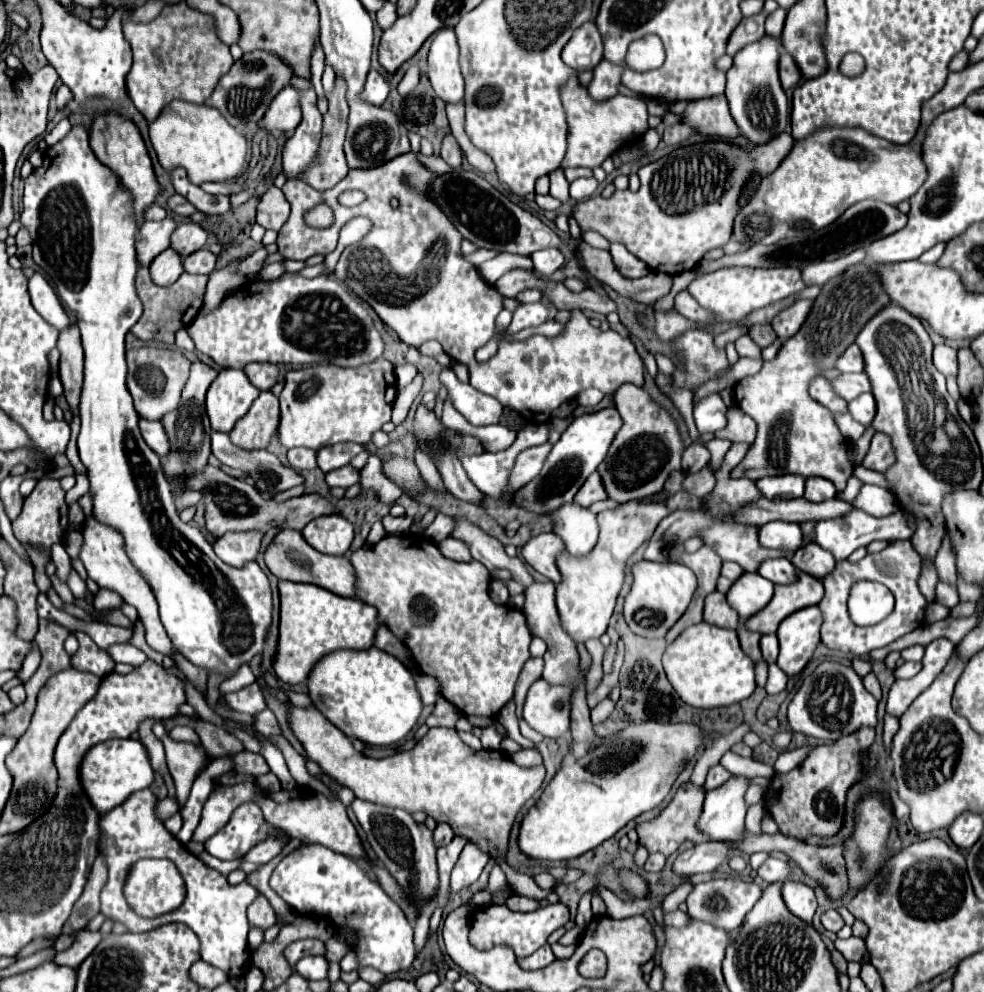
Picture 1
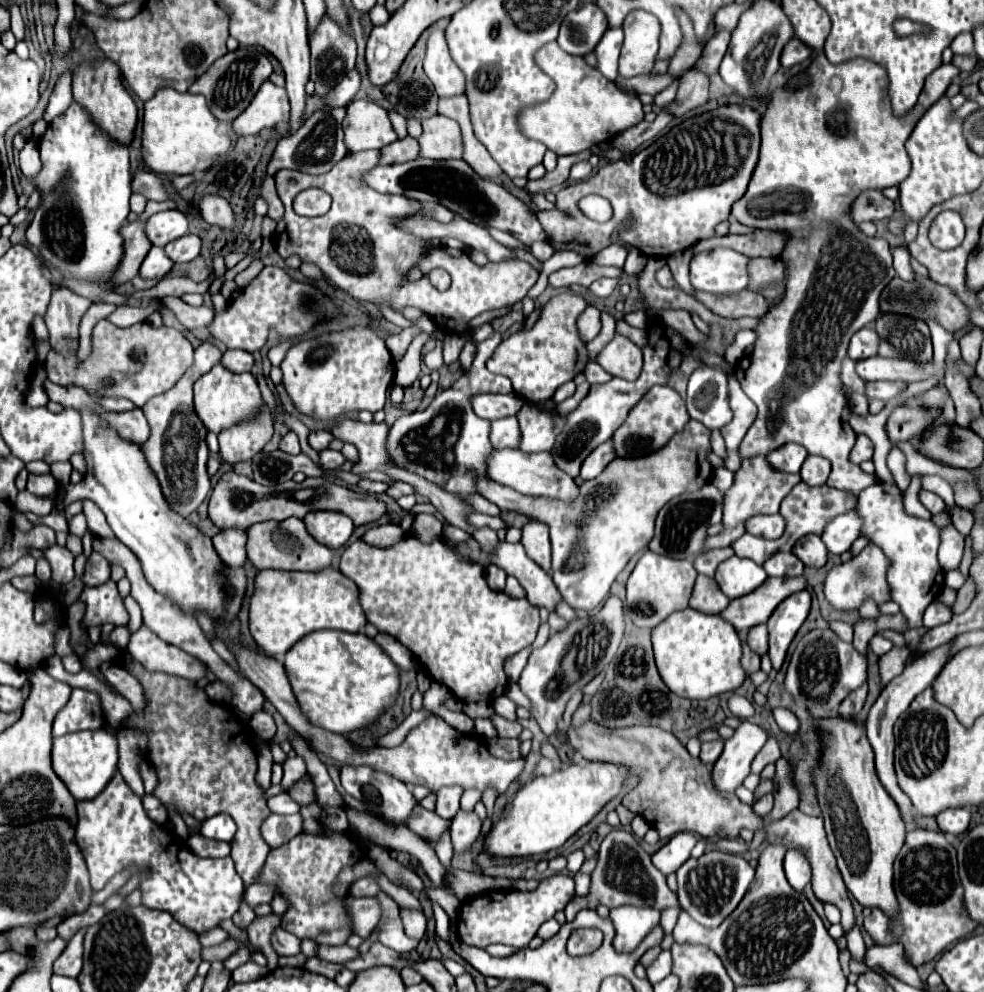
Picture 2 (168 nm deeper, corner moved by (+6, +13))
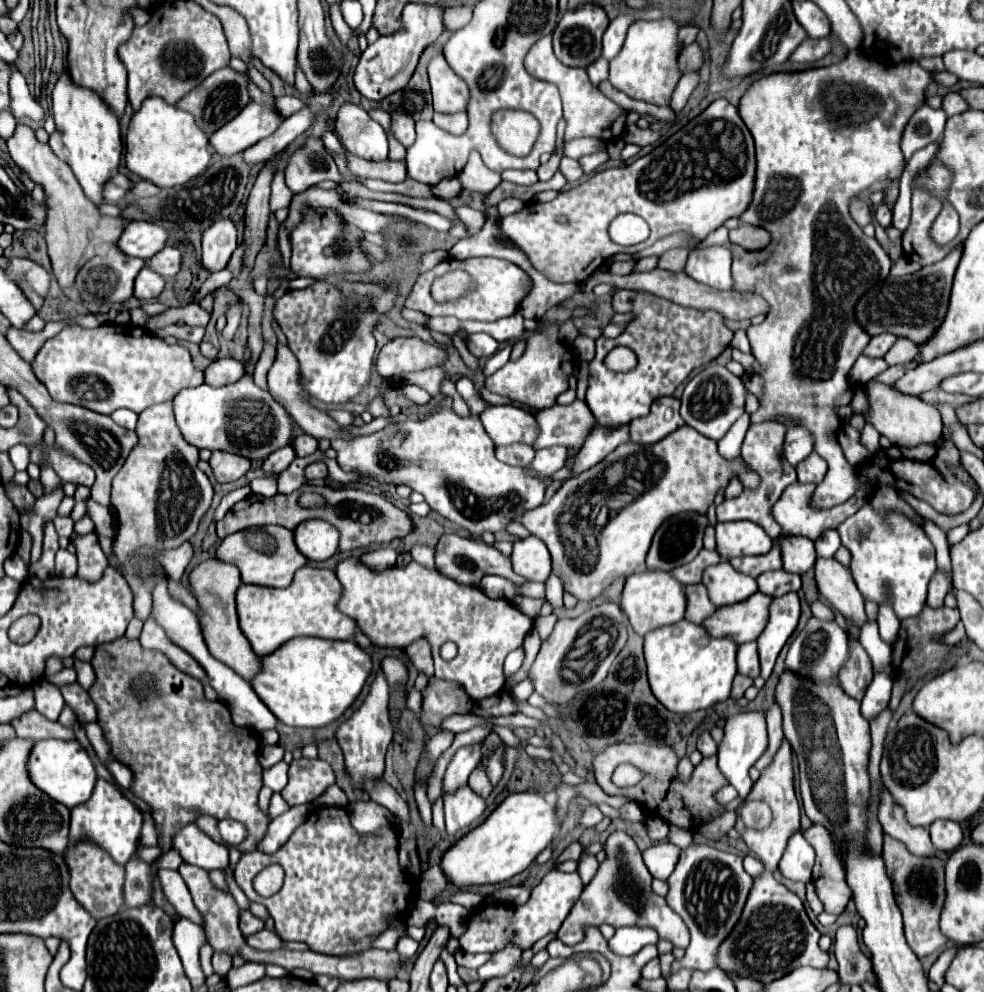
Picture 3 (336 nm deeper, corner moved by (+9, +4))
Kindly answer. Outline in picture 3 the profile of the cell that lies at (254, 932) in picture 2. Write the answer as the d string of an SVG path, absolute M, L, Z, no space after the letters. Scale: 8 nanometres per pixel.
M244 910L244 912L240 914L240 930L242 930L244 936L256 934L256 932L260 932L262 928L264 928L264 922L262 922L260 918L256 918L252 912Z

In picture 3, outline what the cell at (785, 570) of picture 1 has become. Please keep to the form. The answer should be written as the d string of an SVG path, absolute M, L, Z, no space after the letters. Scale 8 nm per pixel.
M786 570L764 572L756 580L758 580L758 590L768 594L768 596L784 596L788 592L798 592L800 590L800 576L790 574Z

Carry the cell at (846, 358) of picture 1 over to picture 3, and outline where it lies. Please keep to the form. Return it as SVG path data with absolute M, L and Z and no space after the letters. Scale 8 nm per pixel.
M878 334L862 350L862 354L864 356L872 356L872 358L882 358L888 352L888 348L894 344L894 340L896 340L896 336L892 336L892 334Z

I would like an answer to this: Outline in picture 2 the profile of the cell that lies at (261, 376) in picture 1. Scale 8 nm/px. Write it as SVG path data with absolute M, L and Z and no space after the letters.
M227 349L223 353L221 361L233 373L245 373L245 371L251 371L251 367L253 367L253 357L247 351L231 351L231 349Z

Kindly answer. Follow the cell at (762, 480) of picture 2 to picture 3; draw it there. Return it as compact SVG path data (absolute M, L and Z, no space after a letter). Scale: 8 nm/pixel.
M752 424L748 428L744 446L742 446L742 460L748 468L752 468L752 472L756 472L760 476L760 484L758 484L758 488L744 488L742 494L736 498L724 500L716 508L716 520L750 520L750 522L756 522L758 526L762 526L768 532L768 536L772 536L772 538L776 538L780 534L780 526L772 516L772 506L782 496L782 492L790 484L796 482L796 470L782 458L784 434L786 434L784 424Z

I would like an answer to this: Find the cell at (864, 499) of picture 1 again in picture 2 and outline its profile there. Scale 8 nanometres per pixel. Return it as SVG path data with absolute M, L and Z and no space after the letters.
M875 483L859 493L857 511L863 519L861 537L867 537L869 543L877 545L891 563L887 571L887 583L891 587L891 599L901 607L901 613L907 617L909 627L921 627L923 611L935 599L935 579L941 571L937 563L937 549L939 549L939 529L933 521L915 519L915 515L907 515L903 511L903 495L897 487L889 483Z

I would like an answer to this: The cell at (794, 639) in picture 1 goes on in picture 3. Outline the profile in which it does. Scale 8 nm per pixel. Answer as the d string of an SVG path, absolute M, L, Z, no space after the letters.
M788 592L780 598L772 600L772 608L770 608L770 618L768 624L764 628L764 632L760 634L758 642L758 654L760 654L760 666L762 666L762 678L768 680L774 668L774 662L780 654L780 650L784 648L784 644L788 642L788 638L792 636L792 632L796 630L800 620L800 600L796 592Z

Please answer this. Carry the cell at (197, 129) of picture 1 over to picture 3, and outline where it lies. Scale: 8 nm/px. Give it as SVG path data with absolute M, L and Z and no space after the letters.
M158 96L146 98L142 102L142 108L132 116L130 120L130 128L128 128L128 136L126 136L126 166L132 174L160 186L160 188L170 188L170 186L180 186L186 184L188 180L196 178L198 174L202 174L212 158L212 148L210 148L210 140L208 136L196 126L194 116L190 112L184 112L168 102L164 102Z

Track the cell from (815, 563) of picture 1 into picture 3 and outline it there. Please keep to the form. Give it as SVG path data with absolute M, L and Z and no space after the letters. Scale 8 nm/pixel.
M790 536L780 540L782 552L784 552L784 570L792 574L806 574L816 564L816 548L814 542L800 536Z

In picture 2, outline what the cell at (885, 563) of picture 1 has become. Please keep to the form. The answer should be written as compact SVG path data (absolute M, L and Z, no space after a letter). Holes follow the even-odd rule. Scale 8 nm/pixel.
M867 545L855 559L841 563L837 567L833 567L825 579L825 597L831 605L835 605L835 609L859 609L859 605L863 603L863 599L873 597L879 605L889 601L889 585L885 581L885 573L887 573L889 561L883 555L883 551L879 551L879 547L875 545ZM857 573L861 573L861 577L857 577Z

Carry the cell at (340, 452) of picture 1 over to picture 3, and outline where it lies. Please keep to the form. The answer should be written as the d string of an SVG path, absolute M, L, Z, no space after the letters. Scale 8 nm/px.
M300 432L298 438L294 440L294 450L296 450L298 456L310 456L310 454L314 454L318 450L318 440L304 434L304 432Z

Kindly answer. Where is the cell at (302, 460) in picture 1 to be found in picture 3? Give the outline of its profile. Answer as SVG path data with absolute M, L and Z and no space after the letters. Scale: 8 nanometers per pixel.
M286 444L286 446L278 448L276 452L272 452L272 456L266 458L266 462L262 464L262 470L264 470L266 474L280 474L282 470L286 470L286 468L290 466L290 462L292 462L294 458L296 458L294 448Z

